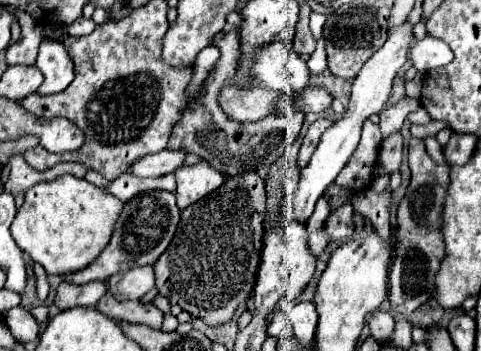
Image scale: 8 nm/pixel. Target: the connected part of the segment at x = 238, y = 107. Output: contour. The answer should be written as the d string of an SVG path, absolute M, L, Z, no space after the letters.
M228 86L226 90L220 90L218 102L224 114L228 114L228 118L232 118L234 122L256 122L272 112L276 96L278 92L260 86L250 90Z

